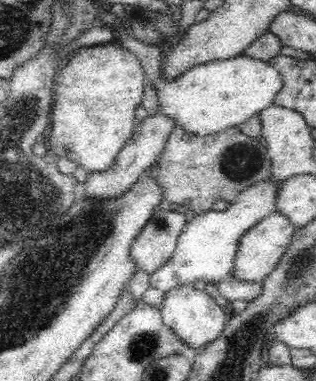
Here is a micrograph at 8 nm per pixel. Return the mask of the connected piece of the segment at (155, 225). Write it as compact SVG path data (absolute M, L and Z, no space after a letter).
M179 209L154 211L130 246L137 269L151 275L166 264L175 253L177 238L186 223L185 213Z

